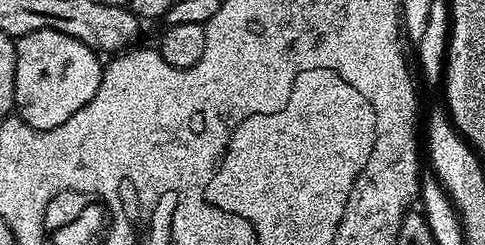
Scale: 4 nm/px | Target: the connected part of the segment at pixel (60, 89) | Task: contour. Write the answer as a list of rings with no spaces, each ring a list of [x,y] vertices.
[[[38,29],[34,33],[26,33],[16,39],[16,106],[19,118],[34,129],[45,131],[62,125],[62,121],[70,121],[82,105],[98,93],[98,85],[102,81],[102,59],[82,41],[70,37],[66,33],[58,33],[54,29]]]

